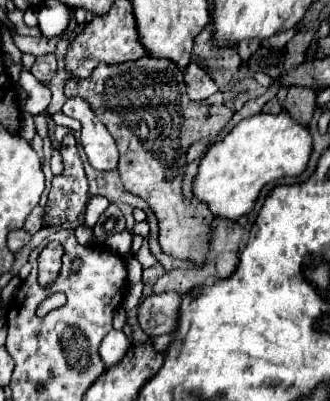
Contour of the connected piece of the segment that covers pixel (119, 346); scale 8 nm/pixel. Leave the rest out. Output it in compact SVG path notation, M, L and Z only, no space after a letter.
M111 330L99 346L99 354L105 360L105 366L109 368L109 366L117 364L117 360L121 360L121 356L125 356L129 346L131 346L131 342L123 334L123 330Z

